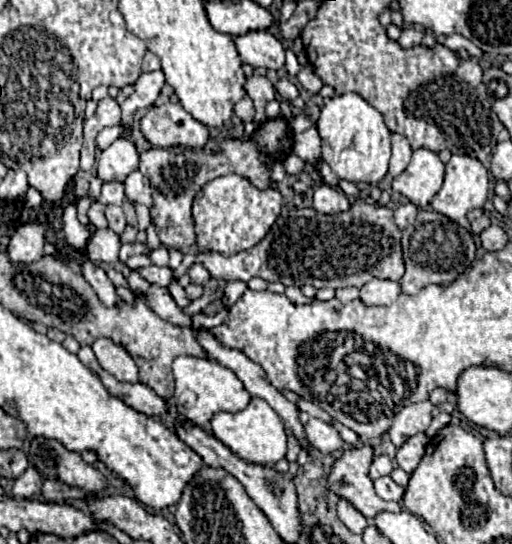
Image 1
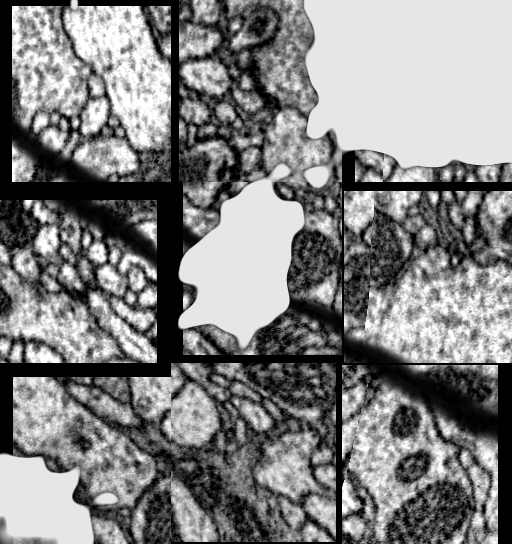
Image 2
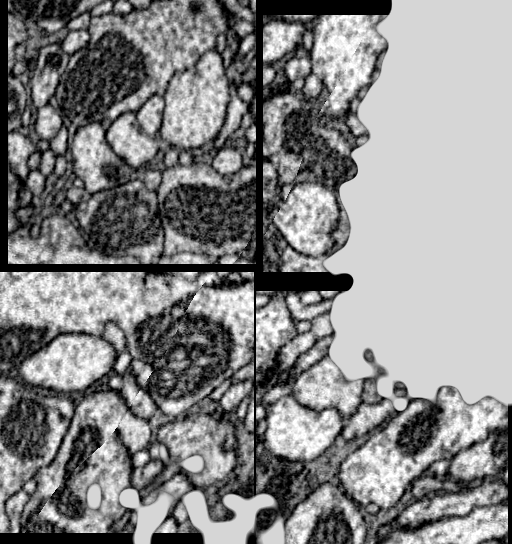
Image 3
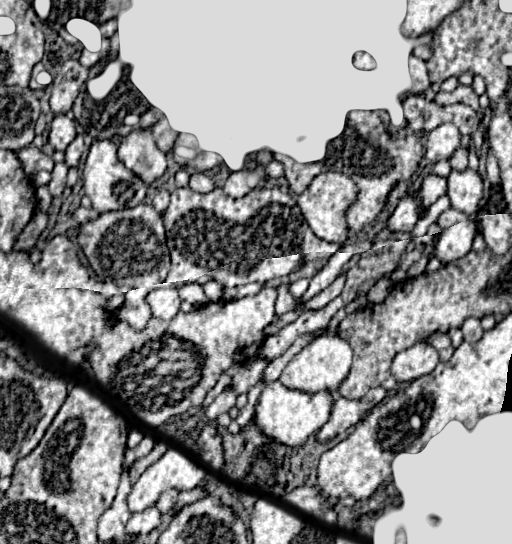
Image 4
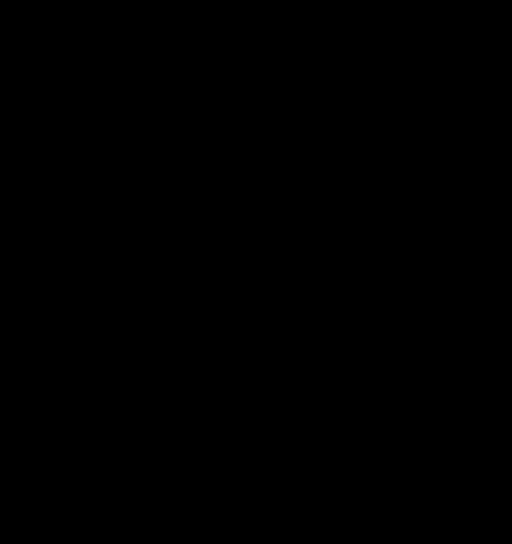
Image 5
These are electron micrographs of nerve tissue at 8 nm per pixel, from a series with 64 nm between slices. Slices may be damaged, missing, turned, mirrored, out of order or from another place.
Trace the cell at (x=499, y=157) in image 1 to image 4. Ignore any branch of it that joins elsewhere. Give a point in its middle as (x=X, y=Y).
(x=62, y=131)

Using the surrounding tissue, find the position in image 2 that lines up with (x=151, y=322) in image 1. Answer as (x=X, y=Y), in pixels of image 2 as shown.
(x=84, y=327)

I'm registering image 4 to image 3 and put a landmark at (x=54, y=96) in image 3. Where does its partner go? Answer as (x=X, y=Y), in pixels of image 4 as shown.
(x=69, y=110)

